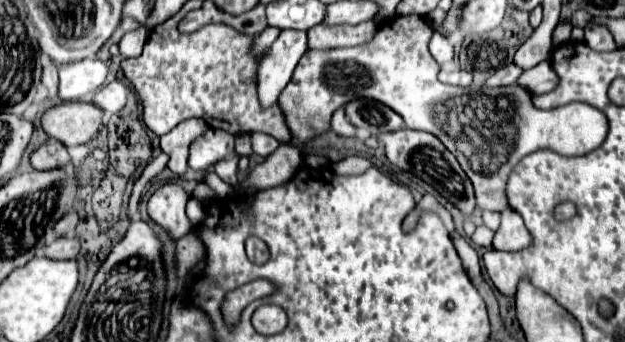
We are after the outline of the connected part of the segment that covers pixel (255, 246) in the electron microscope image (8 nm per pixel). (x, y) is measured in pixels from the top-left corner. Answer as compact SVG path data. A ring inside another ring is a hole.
M248 238L245 241L245 249L249 260L257 265L261 265L269 259L267 245L258 238Z

